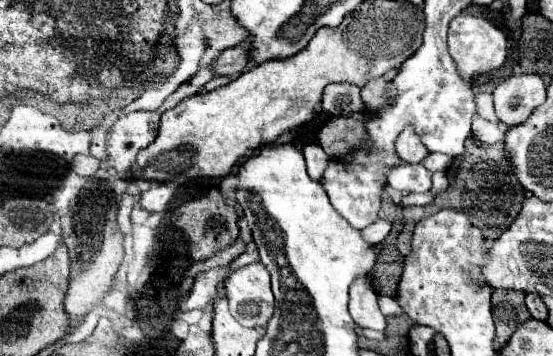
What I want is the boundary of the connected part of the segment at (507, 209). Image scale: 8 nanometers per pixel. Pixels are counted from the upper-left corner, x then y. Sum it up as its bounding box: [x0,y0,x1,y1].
[399,138,525,256]

